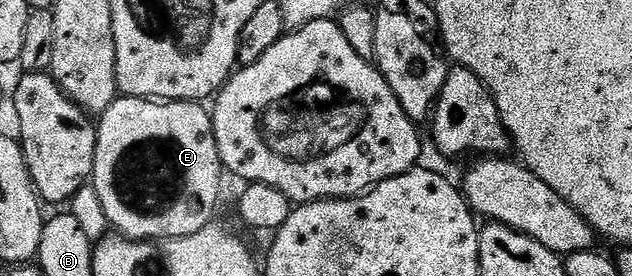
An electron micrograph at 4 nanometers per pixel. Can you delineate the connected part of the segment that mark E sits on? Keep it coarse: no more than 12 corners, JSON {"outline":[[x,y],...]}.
{"outline":[[119,95],[97,121],[107,225],[169,242],[215,219],[198,102]]}

